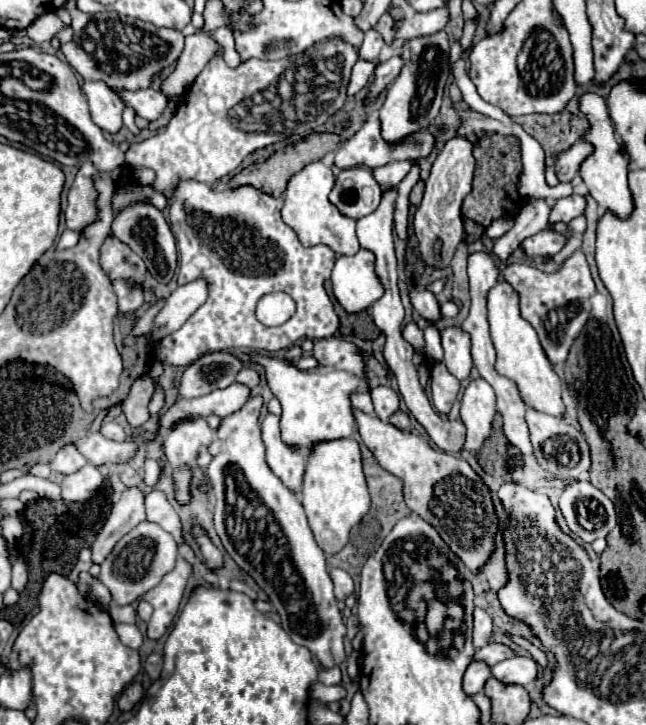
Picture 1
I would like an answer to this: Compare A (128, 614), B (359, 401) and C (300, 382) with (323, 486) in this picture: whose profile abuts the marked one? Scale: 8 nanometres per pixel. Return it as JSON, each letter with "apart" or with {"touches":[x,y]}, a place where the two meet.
{"A":"apart","B":"apart","C":{"touches":[328,441]}}

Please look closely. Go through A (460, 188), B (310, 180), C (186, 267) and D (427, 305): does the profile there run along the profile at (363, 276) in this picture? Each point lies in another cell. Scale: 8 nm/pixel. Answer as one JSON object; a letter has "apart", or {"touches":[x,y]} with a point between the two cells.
{"A":"apart","B":{"touches":[349,255]},"C":{"touches":[332,268]},"D":"apart"}

